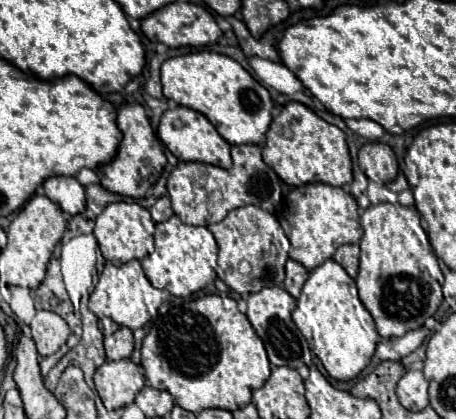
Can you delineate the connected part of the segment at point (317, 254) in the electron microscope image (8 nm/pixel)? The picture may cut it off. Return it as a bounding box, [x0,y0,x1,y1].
[279,182,363,272]

